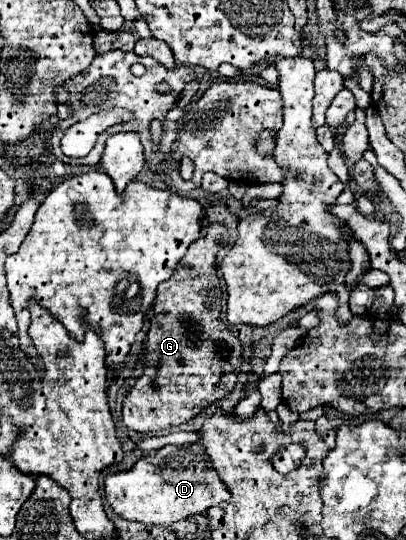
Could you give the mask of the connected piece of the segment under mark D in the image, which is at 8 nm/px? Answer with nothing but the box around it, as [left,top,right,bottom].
[105,444,229,524]

